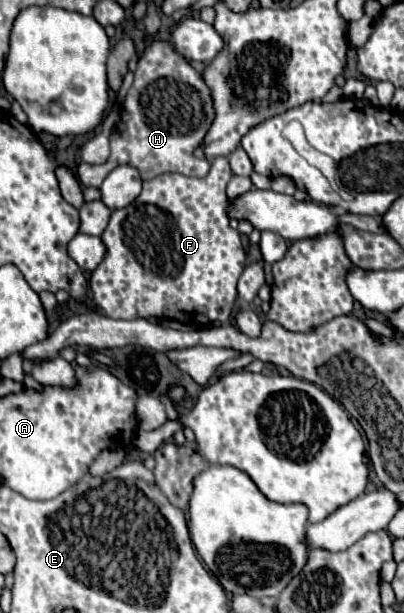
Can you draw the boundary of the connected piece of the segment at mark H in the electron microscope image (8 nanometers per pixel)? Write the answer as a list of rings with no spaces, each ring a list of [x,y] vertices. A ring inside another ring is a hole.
[[[153,40],[143,52],[133,86],[129,88],[121,108],[121,122],[117,132],[111,132],[111,156],[103,164],[79,164],[77,176],[83,186],[99,188],[103,178],[117,166],[127,164],[139,170],[143,180],[167,172],[179,172],[185,176],[205,176],[209,162],[193,156],[193,150],[201,144],[213,122],[213,102],[207,84],[199,72],[187,64],[187,60],[173,50],[169,42]]]

